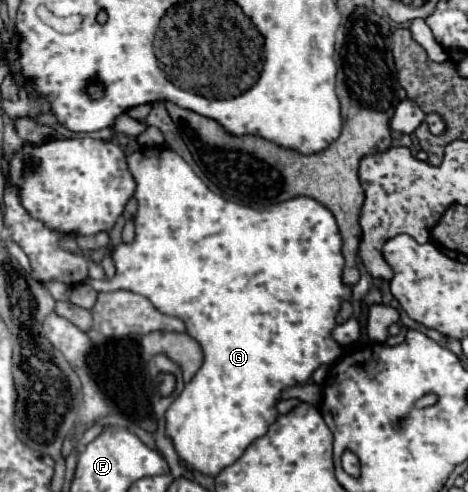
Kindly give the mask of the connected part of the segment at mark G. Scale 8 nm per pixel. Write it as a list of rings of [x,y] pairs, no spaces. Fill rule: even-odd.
[[[145,148],[145,150],[137,150],[127,158],[129,170],[137,182],[137,190],[135,190],[135,200],[139,202],[139,210],[135,216],[135,242],[131,244],[121,244],[115,248],[101,248],[101,250],[81,250],[79,244],[71,238],[71,236],[63,236],[61,248],[69,250],[73,254],[83,254],[85,258],[91,258],[95,262],[101,262],[103,256],[111,256],[115,262],[115,276],[111,280],[91,280],[91,286],[97,292],[103,290],[129,290],[129,292],[137,292],[145,298],[149,298],[153,302],[153,306],[169,316],[177,316],[185,322],[187,326],[187,334],[193,336],[205,354],[205,362],[199,368],[199,372],[195,374],[195,378],[185,384],[183,392],[173,400],[173,404],[169,406],[167,414],[165,414],[165,434],[167,438],[173,442],[179,458],[189,464],[193,470],[205,474],[205,476],[217,476],[223,468],[235,464],[235,460],[239,460],[243,456],[243,452],[261,436],[265,436],[267,428],[271,422],[275,422],[275,418],[279,416],[277,410],[273,408],[275,402],[281,398],[281,390],[293,384],[301,384],[305,380],[309,380],[309,376],[313,374],[313,370],[321,364],[333,364],[343,356],[343,348],[333,340],[331,330],[335,326],[335,316],[341,308],[341,302],[351,296],[351,286],[343,284],[341,280],[341,270],[343,270],[343,254],[341,254],[341,236],[339,236],[339,228],[335,224],[333,214],[319,202],[315,202],[313,198],[307,196],[299,196],[299,198],[291,198],[285,200],[281,204],[275,206],[267,206],[263,210],[253,210],[253,208],[245,208],[239,206],[235,202],[229,202],[217,194],[213,194],[203,182],[201,178],[191,170],[191,166],[173,150],[169,148]]]

